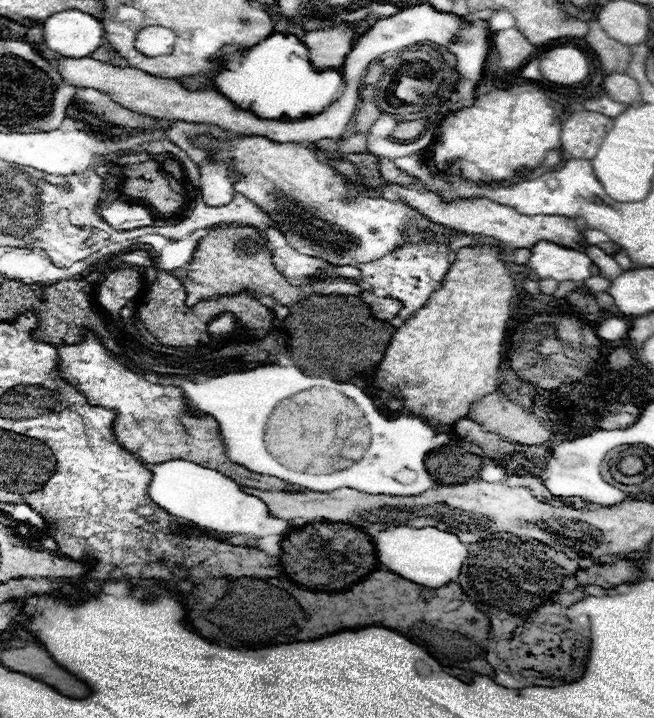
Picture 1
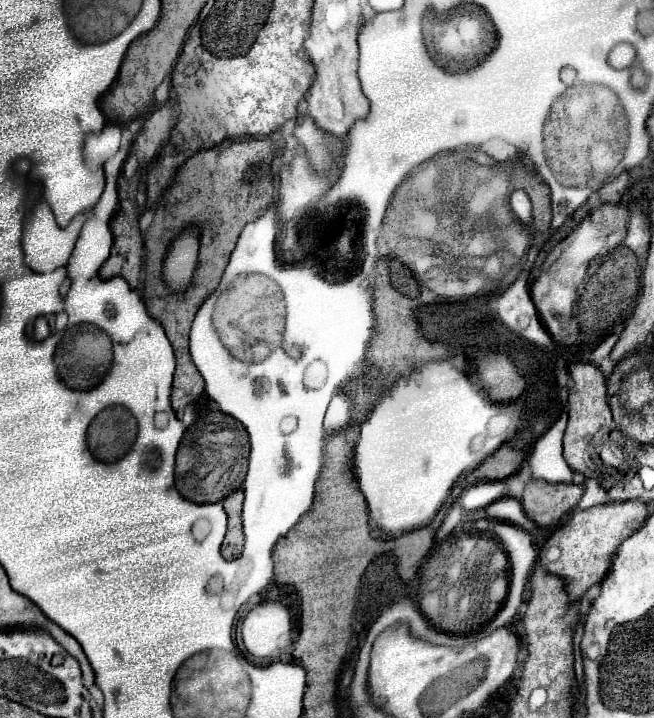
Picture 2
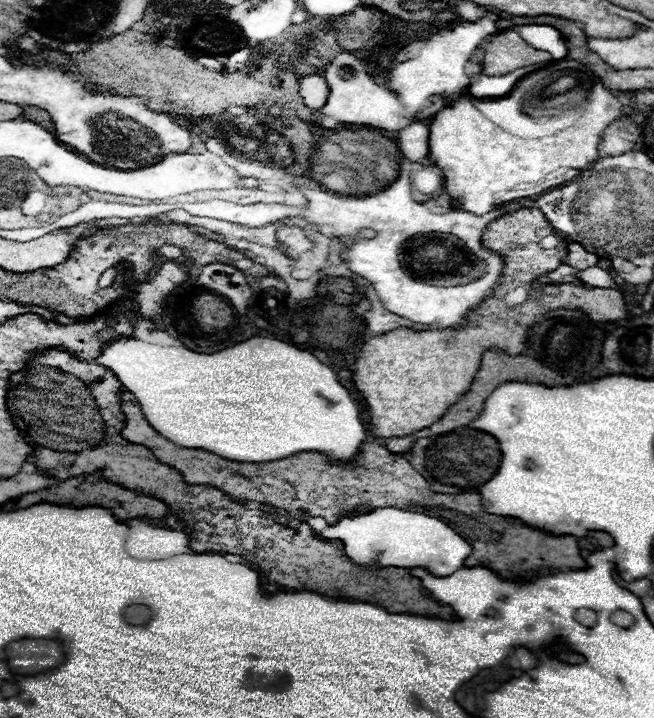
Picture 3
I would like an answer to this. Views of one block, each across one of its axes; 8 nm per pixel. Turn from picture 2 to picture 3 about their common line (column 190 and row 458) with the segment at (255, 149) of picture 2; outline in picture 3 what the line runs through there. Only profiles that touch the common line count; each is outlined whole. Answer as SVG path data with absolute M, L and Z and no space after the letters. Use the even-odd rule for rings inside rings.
M122 390L120 406L126 416L122 438L144 444L154 452L154 456L178 468L188 484L210 484L236 500L256 500L264 504L272 504L284 510L306 510L312 516L322 516L328 524L334 522L342 512L354 510L358 506L366 508L402 508L408 512L420 512L428 516L436 516L456 530L464 540L472 546L472 556L468 558L468 568L486 566L494 570L502 578L522 578L530 580L536 574L550 572L556 568L580 570L586 568L584 558L580 556L580 548L574 536L558 536L538 528L532 528L518 518L512 516L496 516L484 512L480 494L440 494L432 492L428 482L412 468L408 460L400 454L386 450L374 442L366 442L362 446L362 456L354 464L334 466L328 464L322 454L302 452L282 460L272 462L234 462L212 452L200 448L182 448L164 436L156 434L156 430L148 424L148 420L140 414L140 408L134 400L130 400L130 392Z

